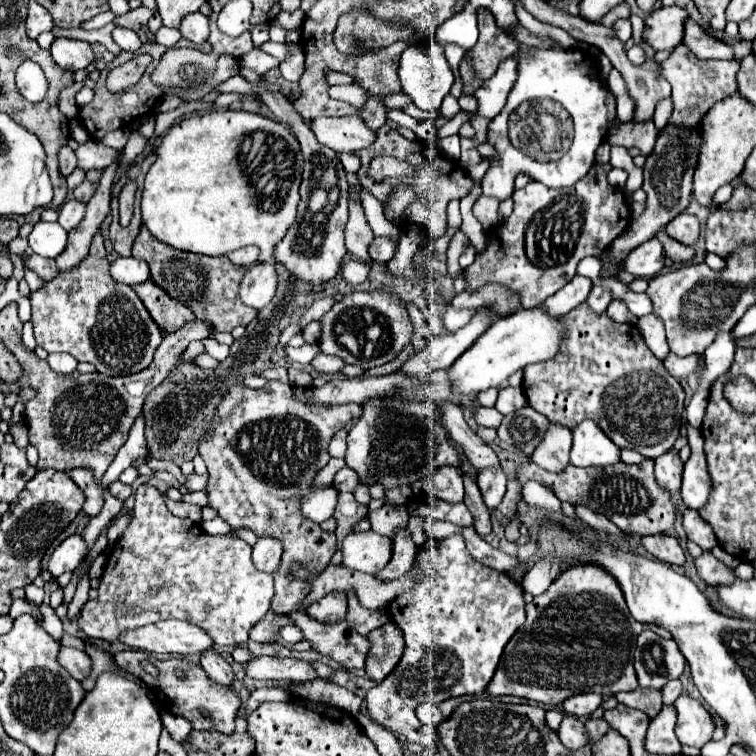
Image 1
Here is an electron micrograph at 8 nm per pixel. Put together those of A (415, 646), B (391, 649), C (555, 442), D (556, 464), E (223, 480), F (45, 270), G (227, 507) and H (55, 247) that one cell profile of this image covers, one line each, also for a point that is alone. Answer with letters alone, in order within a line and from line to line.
A
B
C D
E G
F
H

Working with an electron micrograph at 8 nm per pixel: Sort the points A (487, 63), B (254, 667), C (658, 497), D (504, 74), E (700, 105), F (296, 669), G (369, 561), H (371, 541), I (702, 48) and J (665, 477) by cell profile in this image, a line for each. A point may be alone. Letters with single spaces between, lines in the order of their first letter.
A
B F
C
D
E
G H
I
J

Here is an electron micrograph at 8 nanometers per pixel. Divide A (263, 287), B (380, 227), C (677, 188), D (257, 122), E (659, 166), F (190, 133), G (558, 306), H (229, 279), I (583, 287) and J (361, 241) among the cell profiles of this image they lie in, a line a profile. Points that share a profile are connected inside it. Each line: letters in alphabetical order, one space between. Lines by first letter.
A
B
C E
D F
G I
H
J

